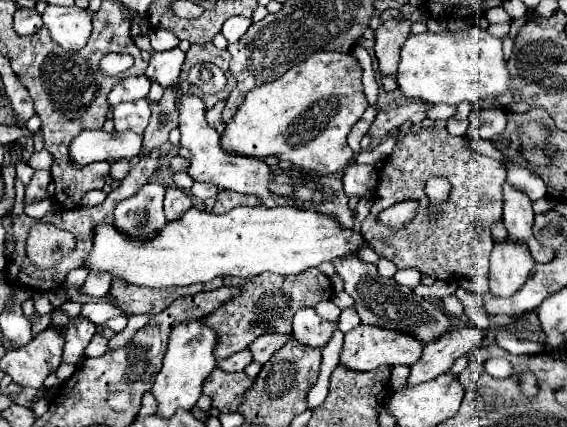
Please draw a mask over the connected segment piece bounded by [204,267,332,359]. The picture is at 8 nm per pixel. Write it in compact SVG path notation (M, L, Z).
M316 267L306 269L300 275L276 275L264 273L248 281L248 289L226 303L224 307L210 313L204 323L216 333L214 357L224 359L248 347L248 343L266 333L292 333L292 315L300 307L316 307L322 299L332 297L332 285L326 275Z

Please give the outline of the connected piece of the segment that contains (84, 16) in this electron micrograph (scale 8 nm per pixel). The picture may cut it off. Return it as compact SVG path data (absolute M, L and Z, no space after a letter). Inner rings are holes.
M48 5L42 19L52 41L66 51L80 51L92 31L92 17L78 7Z

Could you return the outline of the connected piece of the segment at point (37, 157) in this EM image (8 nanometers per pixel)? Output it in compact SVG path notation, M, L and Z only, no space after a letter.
M45 149L39 152L34 152L31 156L31 158L28 161L28 164L33 169L51 169L51 166L53 164L54 158L53 156L47 152Z

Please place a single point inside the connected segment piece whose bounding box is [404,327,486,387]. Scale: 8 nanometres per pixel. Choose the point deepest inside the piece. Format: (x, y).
(436, 359)

